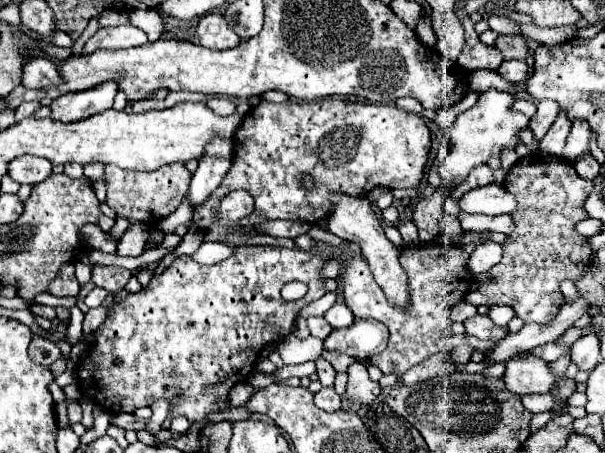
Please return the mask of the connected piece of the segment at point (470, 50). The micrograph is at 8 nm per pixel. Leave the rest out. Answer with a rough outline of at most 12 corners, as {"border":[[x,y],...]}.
{"border":[[469,16],[459,66],[465,70],[495,70],[503,56],[495,46],[481,44]]}

